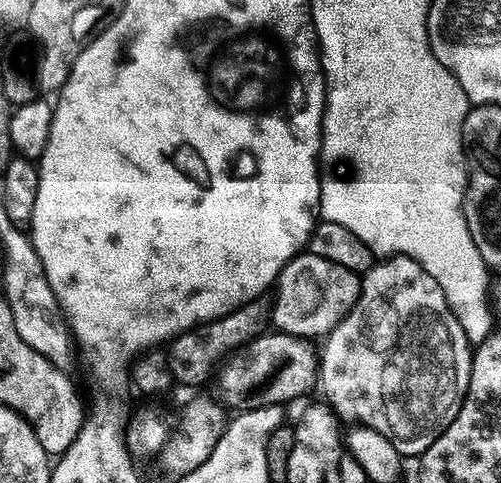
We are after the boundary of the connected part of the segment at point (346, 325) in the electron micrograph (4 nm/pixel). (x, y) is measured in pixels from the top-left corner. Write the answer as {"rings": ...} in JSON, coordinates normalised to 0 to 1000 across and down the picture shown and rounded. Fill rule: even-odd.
{"rings":[[[764,532],[760,538],[749,540],[747,549],[721,569],[721,578],[723,594],[711,629],[699,640],[695,654],[687,654],[687,663],[679,663],[679,671],[671,671],[671,679],[663,679],[663,687],[651,694],[641,710],[635,754],[635,799],[645,816],[641,822],[685,876],[707,874],[699,878],[713,878],[733,890],[758,894],[758,903],[774,909],[782,928],[790,928],[794,938],[804,944],[816,944],[816,940],[838,944],[880,903],[886,886],[894,886],[894,878],[902,878],[902,870],[910,870],[910,861],[926,836],[926,820],[934,812],[938,772],[946,752],[942,712],[926,696],[926,679],[918,679],[918,663],[910,663],[910,654],[894,638],[894,621],[886,621],[886,605],[878,605],[878,588],[870,588],[870,580],[862,580],[862,571],[854,571],[854,563],[846,563],[820,534]]]}

